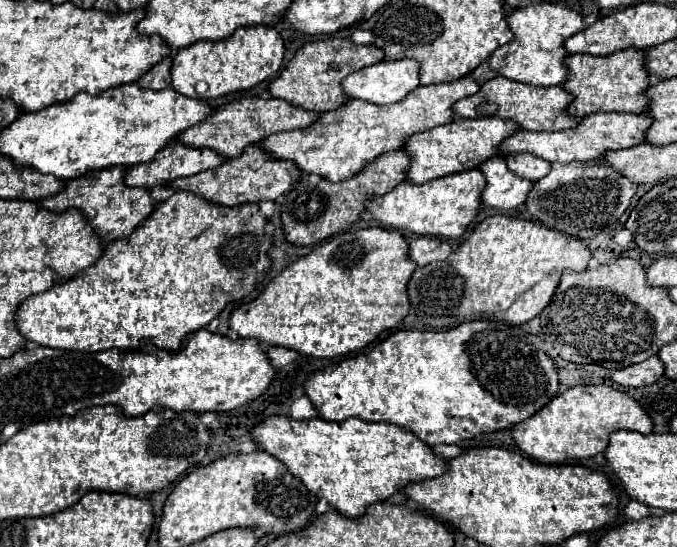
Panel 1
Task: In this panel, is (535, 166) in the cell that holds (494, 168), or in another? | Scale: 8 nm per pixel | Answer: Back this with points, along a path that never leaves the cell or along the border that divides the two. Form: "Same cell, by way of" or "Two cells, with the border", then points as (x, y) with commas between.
Two cells, with the border (503, 157), (507, 167), (513, 170), (515, 175), (534, 182)

